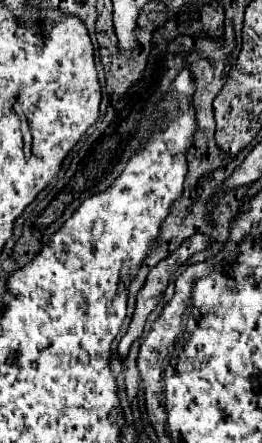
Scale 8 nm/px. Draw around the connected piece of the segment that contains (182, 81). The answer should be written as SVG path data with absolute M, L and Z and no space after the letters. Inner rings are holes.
M183 69L183 71L177 75L175 87L177 87L177 91L181 91L181 93L185 93L185 95L191 95L191 93L193 93L193 81L191 81L189 69Z

